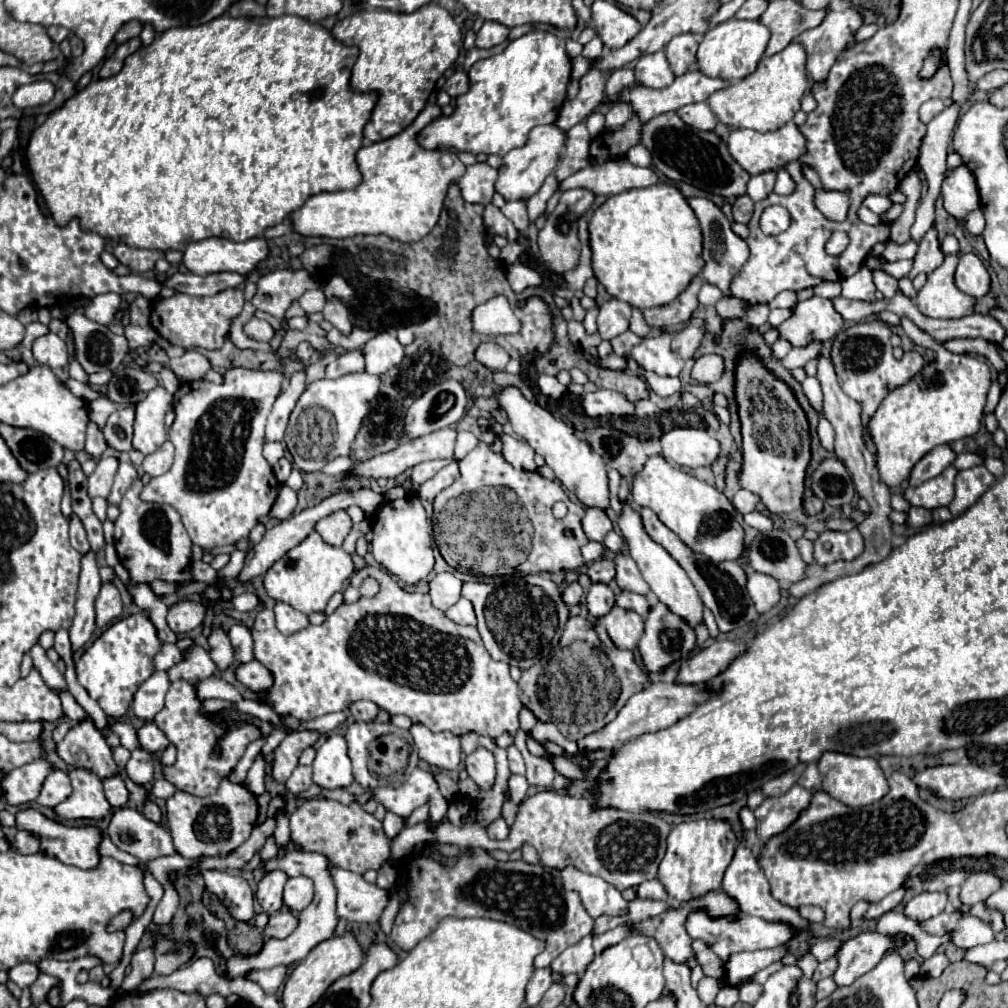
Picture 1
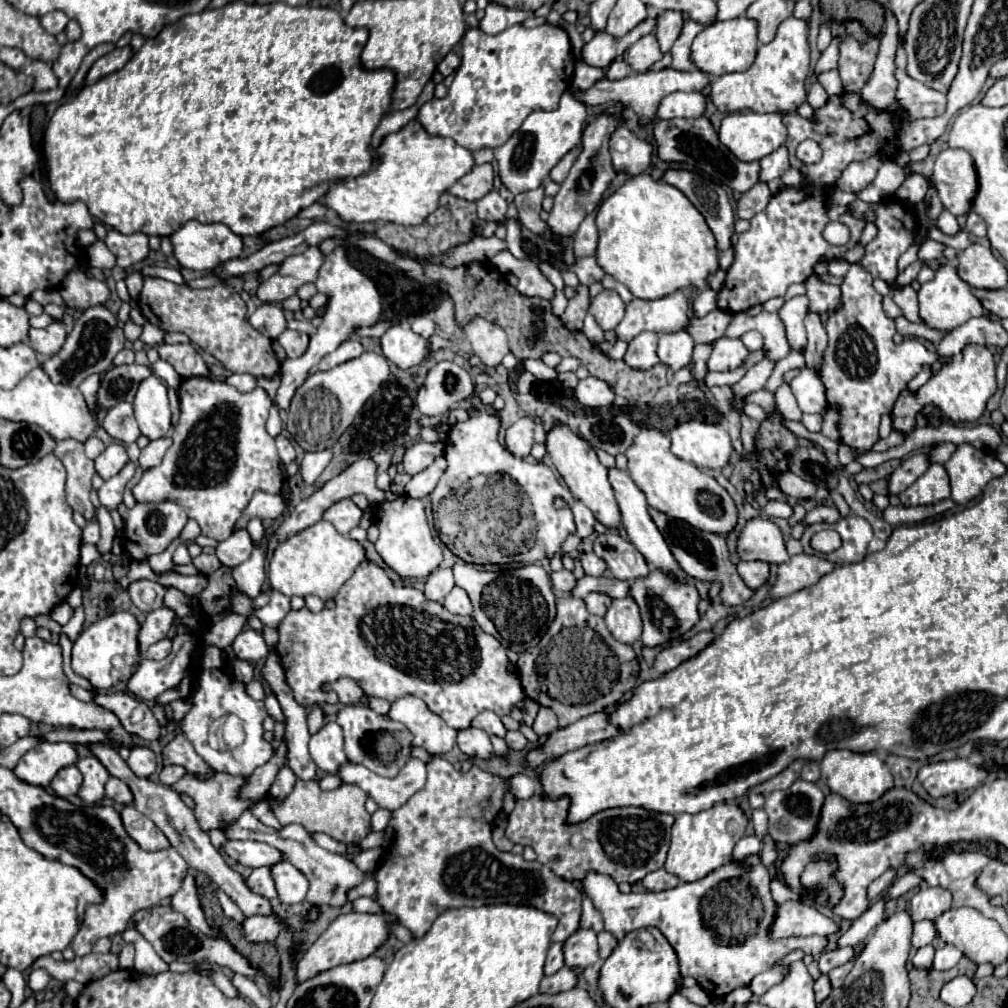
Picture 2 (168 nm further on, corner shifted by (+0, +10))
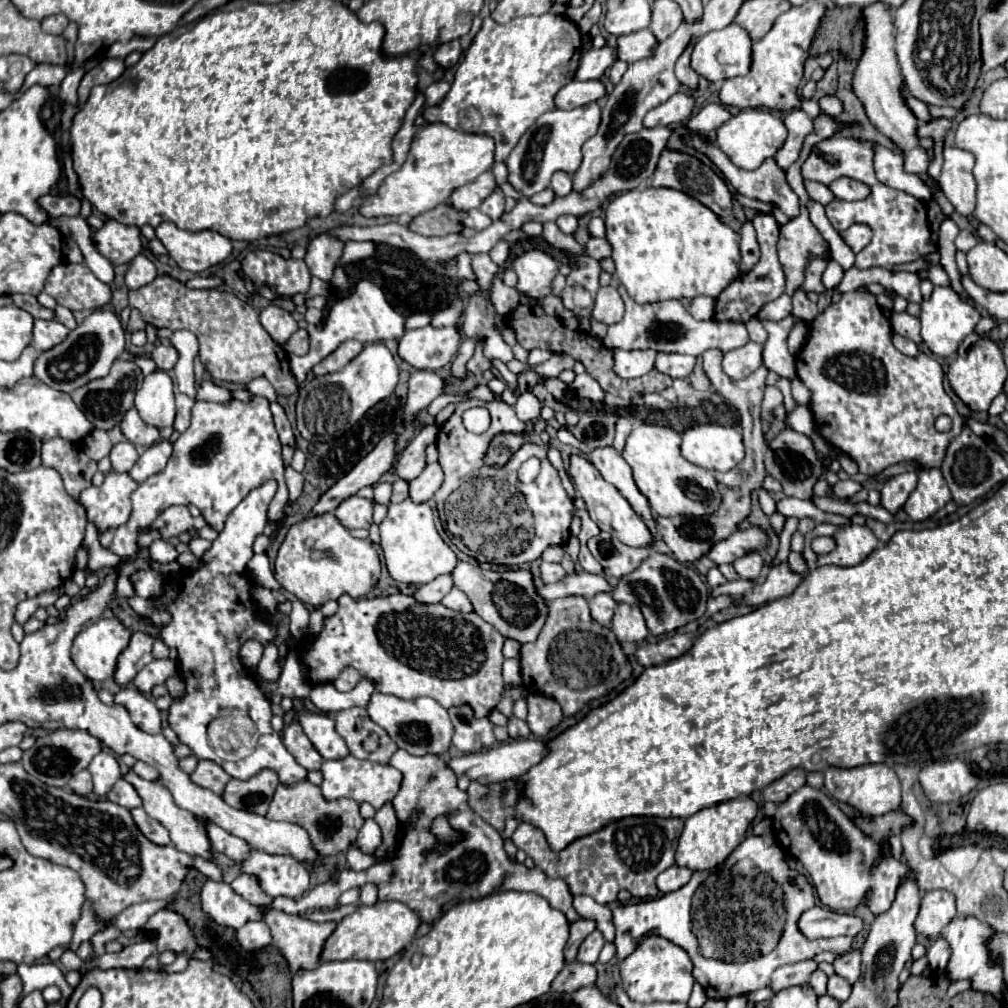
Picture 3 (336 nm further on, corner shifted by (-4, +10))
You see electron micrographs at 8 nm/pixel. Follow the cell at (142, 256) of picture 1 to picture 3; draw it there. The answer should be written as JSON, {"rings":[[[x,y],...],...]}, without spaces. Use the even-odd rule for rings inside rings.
{"rings":[[[108,219],[102,229],[94,233],[94,247],[114,265],[130,263],[142,251],[142,237],[138,227],[122,225]]]}

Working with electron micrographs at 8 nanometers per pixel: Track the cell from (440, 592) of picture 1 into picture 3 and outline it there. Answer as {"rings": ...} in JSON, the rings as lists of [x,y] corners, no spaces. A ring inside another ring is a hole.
{"rings":[[[440,575],[432,583],[418,587],[414,599],[418,599],[420,603],[440,603],[450,589],[452,589],[452,575]]]}

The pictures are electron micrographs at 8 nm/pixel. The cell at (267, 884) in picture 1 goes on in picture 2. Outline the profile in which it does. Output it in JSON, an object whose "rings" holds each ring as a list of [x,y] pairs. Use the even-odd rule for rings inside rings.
{"rings":[[[268,867],[252,869],[250,877],[246,879],[246,885],[248,885],[256,895],[262,895],[262,897],[266,897],[266,899],[274,899],[274,897],[278,897]]]}

